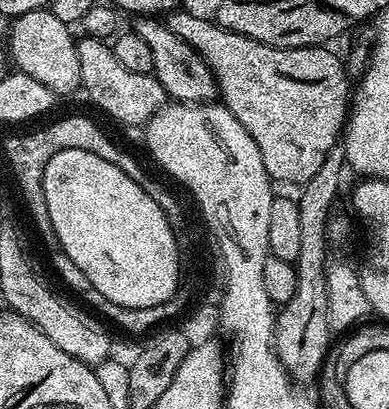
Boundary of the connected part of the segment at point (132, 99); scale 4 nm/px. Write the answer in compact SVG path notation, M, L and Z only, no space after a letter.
M84 36L77 41L76 47L82 90L88 93L89 100L102 113L109 114L114 121L140 128L166 105L166 95L156 75L130 72L130 68L126 68L118 61L118 56L114 56L107 41Z

